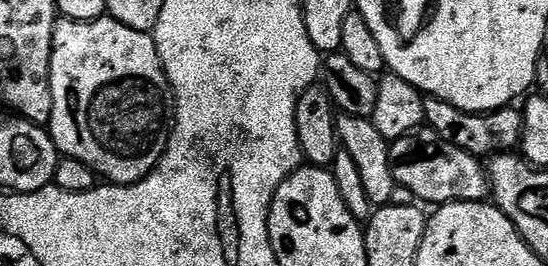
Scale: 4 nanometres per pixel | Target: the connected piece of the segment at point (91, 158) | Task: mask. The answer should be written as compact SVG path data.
M110 17L94 19L88 23L82 23L76 19L60 18L55 24L51 46L51 92L53 93L53 113L49 130L51 139L55 142L55 148L60 156L85 161L85 165L89 165L89 169L93 169L100 180L111 185L126 185L141 181L159 164L159 158L167 152L167 142L173 126L173 96L167 74L163 71L163 62L157 53L154 34L129 29L129 25Z

